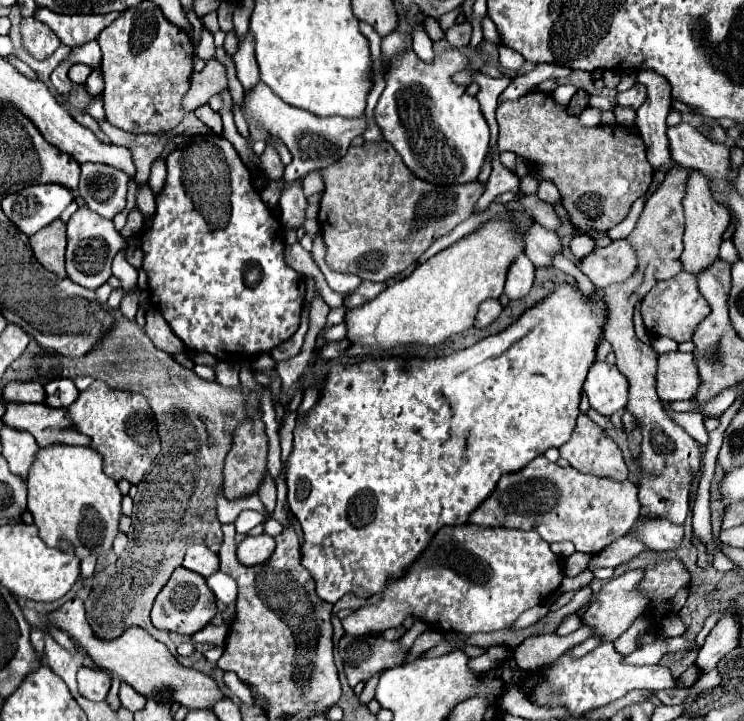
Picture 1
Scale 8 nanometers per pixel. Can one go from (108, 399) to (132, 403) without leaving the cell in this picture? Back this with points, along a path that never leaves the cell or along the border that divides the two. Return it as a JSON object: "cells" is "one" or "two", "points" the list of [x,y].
{"cells":"one","points":[[115,410]]}

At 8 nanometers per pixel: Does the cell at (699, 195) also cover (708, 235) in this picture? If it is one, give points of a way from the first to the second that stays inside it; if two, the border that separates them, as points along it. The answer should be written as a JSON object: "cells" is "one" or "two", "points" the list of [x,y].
{"cells":"one","points":[[701,214]]}

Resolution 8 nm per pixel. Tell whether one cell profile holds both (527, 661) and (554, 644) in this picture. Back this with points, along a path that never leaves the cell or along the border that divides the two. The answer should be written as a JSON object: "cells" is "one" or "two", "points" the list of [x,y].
{"cells":"one","points":[[538,645]]}

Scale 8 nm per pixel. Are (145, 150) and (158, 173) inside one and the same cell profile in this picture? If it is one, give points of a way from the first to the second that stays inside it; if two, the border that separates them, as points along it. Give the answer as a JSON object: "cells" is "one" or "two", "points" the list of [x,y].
{"cells":"two","points":[[147,183],[149,181],[152,163],[158,157],[161,157]]}

